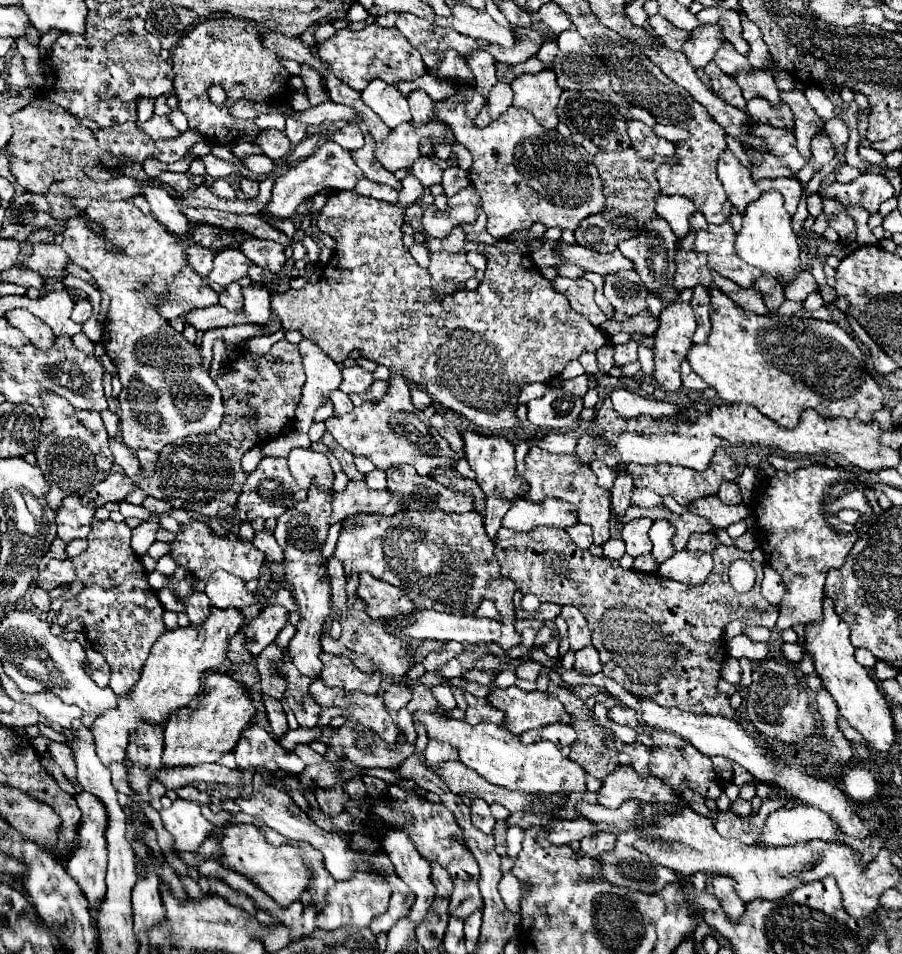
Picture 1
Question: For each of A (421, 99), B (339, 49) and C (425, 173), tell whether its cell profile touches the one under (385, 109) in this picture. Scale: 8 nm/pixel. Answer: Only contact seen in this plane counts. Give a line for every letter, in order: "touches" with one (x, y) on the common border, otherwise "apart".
A: touches (409, 109)
B: touches (381, 80)
C: apart

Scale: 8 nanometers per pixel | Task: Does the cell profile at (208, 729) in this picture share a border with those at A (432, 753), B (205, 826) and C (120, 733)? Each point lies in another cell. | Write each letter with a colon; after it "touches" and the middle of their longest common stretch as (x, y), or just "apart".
A: apart
B: apart
C: touches (175, 711)

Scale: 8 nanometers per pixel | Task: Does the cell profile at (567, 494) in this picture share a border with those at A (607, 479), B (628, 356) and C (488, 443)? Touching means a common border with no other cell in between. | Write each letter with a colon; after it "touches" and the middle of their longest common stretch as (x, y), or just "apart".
A: touches (596, 479)
B: apart
C: touches (527, 484)

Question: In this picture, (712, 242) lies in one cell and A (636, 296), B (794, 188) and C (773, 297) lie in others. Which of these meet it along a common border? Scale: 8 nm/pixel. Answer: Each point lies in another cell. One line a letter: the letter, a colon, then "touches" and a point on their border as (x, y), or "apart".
A: apart
B: apart
C: touches (757, 277)

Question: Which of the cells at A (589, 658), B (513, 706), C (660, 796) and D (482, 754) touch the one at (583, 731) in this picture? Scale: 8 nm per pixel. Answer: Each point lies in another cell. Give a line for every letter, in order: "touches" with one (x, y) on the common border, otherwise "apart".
A: apart
B: touches (559, 702)
C: touches (610, 772)
D: touches (578, 764)

